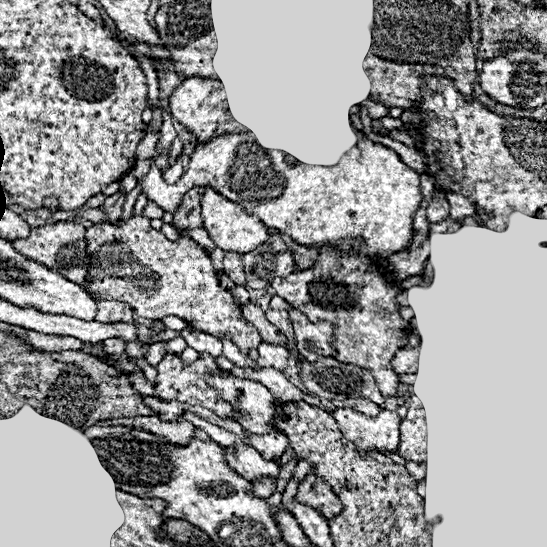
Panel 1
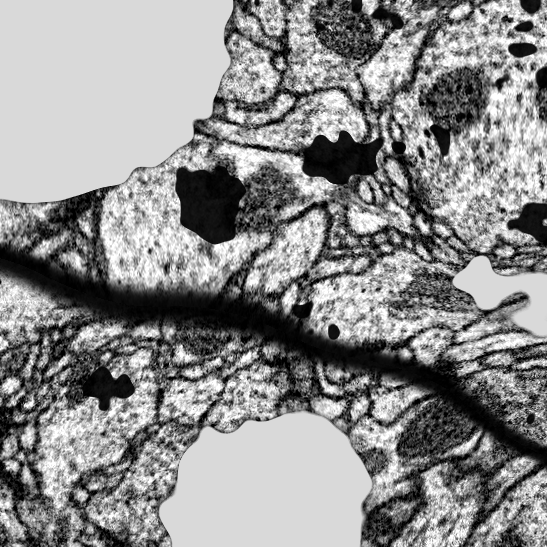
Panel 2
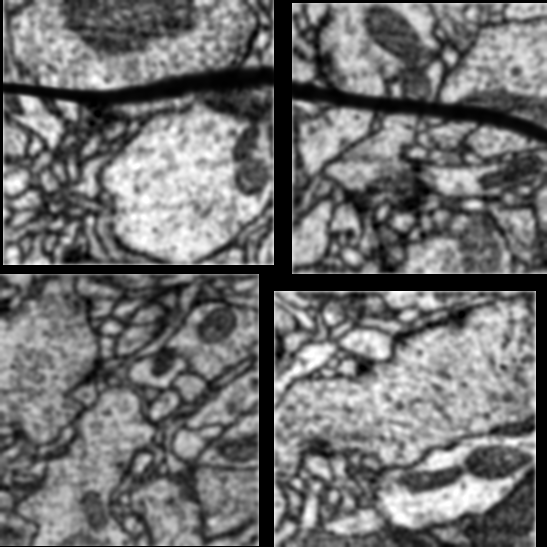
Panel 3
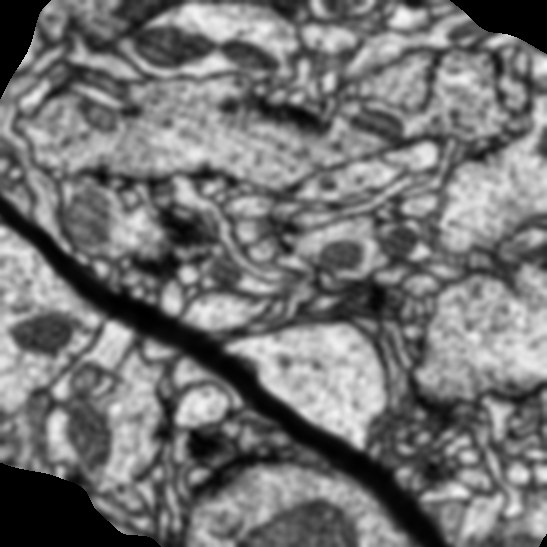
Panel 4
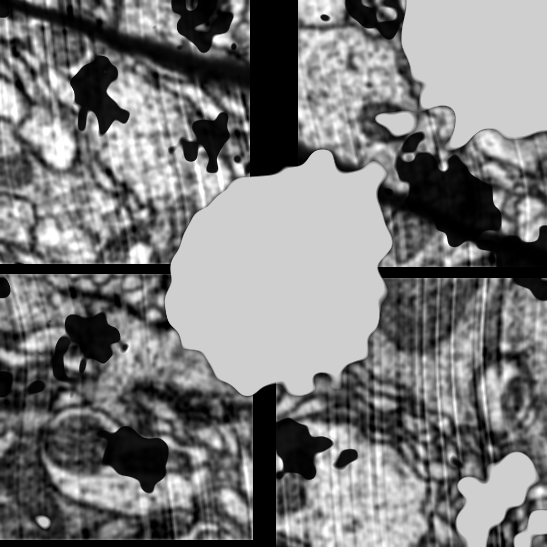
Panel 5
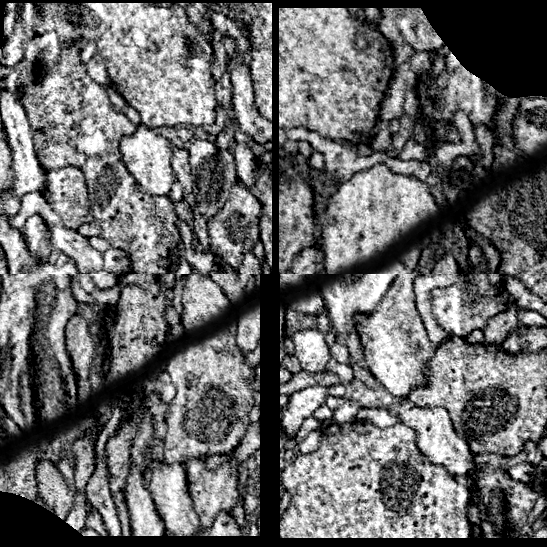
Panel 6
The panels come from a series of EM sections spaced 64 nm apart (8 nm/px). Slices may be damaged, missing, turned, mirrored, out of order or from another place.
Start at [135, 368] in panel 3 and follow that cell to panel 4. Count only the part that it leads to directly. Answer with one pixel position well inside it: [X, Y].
[404, 242]

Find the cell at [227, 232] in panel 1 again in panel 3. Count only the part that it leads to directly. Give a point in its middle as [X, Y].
[310, 241]

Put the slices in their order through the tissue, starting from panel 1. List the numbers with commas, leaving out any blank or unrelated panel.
1, 2, 6, 5, 4, 3

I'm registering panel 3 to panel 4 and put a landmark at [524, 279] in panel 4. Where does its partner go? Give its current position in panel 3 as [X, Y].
[31, 399]

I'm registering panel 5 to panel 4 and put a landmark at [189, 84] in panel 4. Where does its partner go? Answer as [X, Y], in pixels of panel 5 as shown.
[109, 410]

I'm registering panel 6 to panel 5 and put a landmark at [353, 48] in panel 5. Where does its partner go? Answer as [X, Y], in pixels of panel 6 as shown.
[457, 528]

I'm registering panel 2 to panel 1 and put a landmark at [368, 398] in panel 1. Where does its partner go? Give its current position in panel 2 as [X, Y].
[189, 355]

